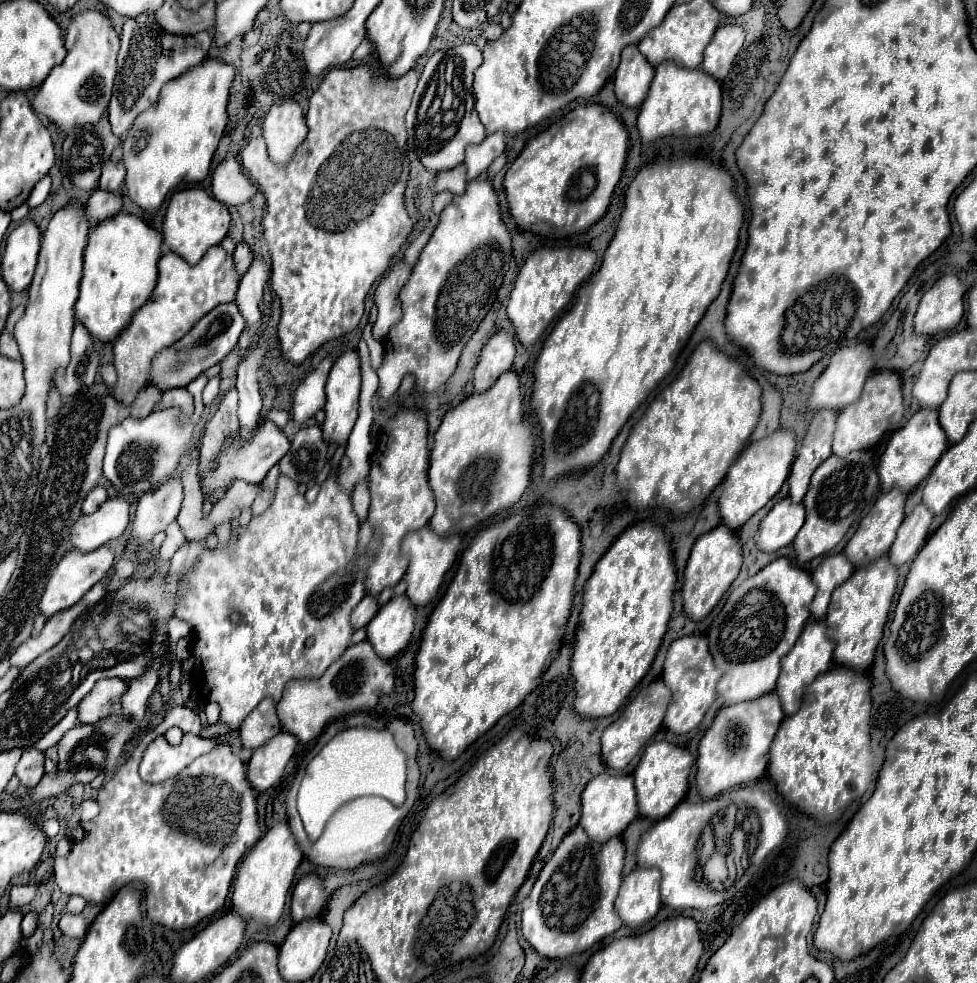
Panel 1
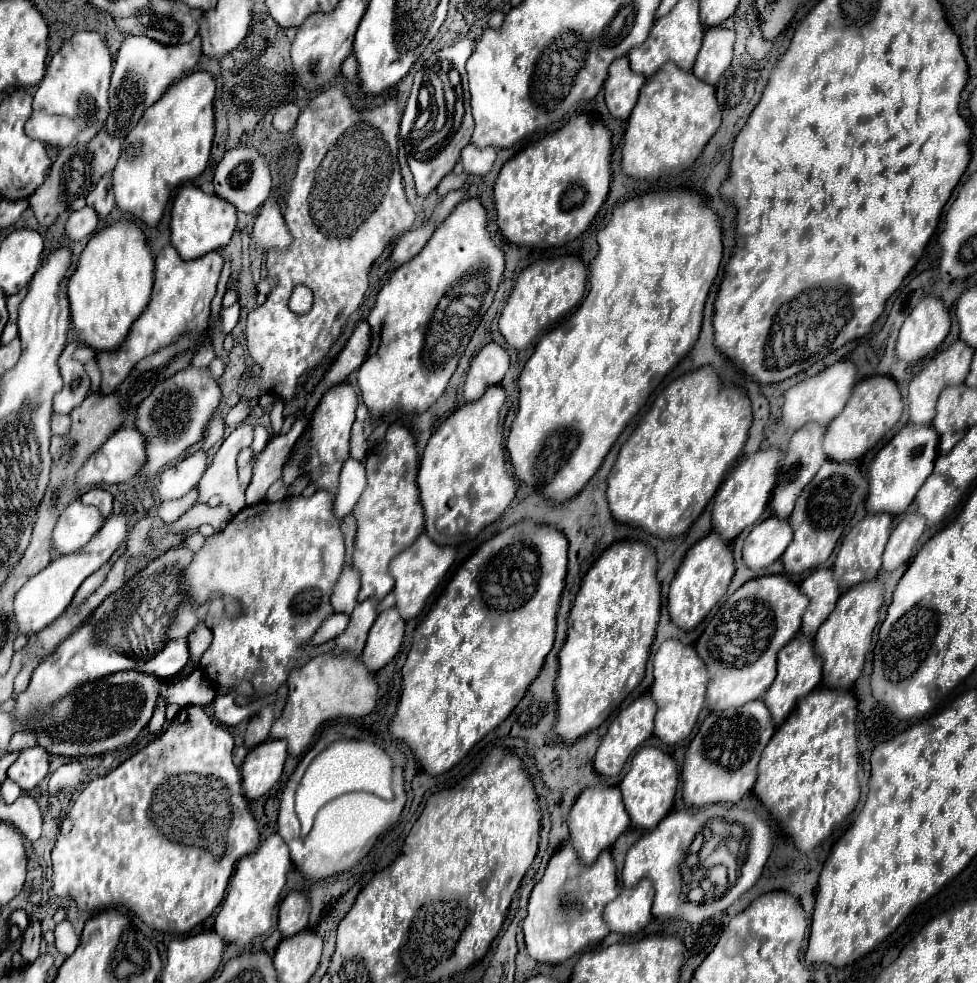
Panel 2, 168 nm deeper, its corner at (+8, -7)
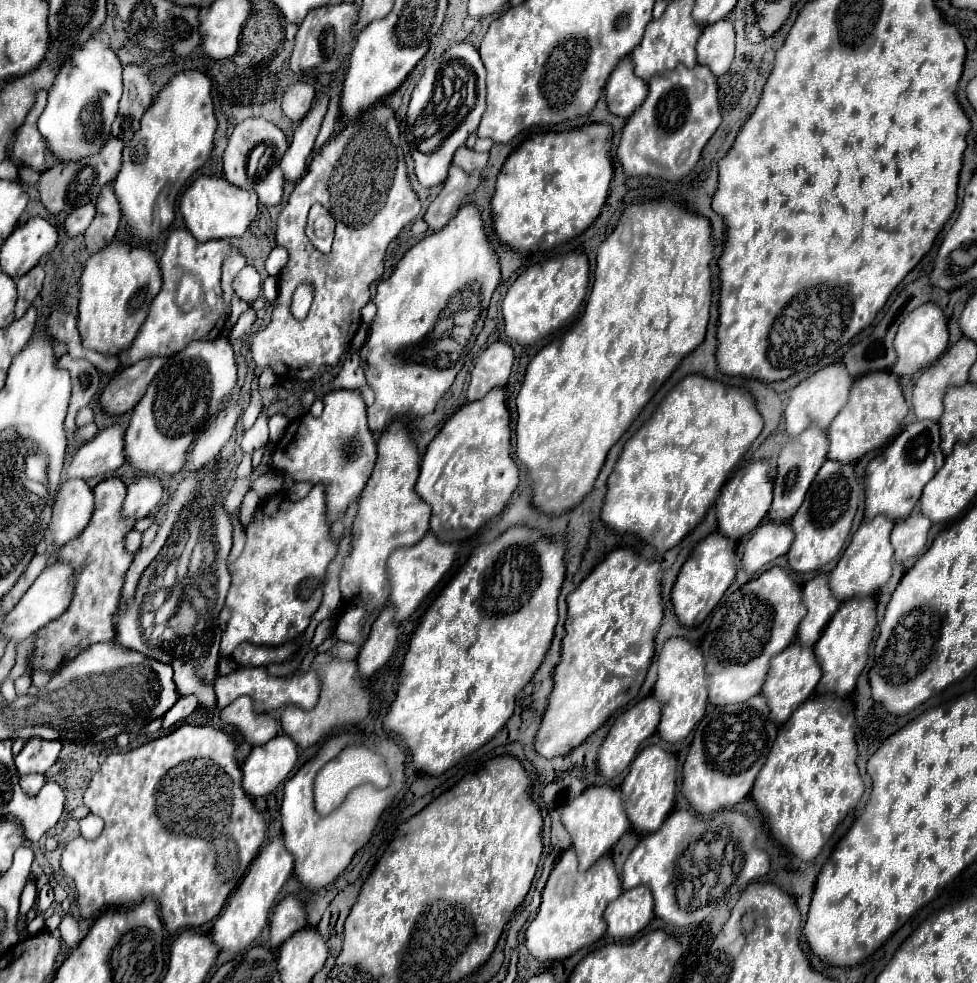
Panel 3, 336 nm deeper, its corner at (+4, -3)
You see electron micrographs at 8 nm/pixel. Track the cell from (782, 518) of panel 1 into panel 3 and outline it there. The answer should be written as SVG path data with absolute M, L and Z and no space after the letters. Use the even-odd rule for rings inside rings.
M775 521L761 523L745 545L745 555L741 561L743 569L747 573L759 571L769 561L777 559L779 555L785 555L791 547L791 541L793 531L789 523L775 523Z

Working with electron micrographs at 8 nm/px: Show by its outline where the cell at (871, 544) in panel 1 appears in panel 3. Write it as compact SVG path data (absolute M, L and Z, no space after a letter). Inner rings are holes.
M879 515L871 521L863 521L859 529L853 533L851 543L845 549L843 557L839 559L837 567L829 573L833 595L839 601L845 601L851 597L867 597L889 581L891 565L893 565L893 547L889 543L891 529L893 529L893 521L885 515Z

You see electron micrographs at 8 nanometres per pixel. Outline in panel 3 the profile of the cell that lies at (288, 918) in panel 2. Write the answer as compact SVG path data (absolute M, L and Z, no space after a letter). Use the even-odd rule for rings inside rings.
M295 895L281 899L271 917L271 947L279 947L287 937L307 927L307 915L303 903Z

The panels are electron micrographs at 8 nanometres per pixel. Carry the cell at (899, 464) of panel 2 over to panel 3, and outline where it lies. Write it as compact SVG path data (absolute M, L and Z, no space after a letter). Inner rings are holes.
M915 421L903 429L869 465L865 479L865 521L875 515L889 515L891 519L903 519L911 513L921 497L923 487L933 479L943 465L943 453L939 449L939 425L935 421Z

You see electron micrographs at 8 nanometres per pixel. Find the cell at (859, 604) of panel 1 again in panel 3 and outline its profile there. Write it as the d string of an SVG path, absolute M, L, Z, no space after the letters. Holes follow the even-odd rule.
M853 597L851 601L843 601L841 603L841 607L837 609L837 613L829 621L829 625L825 627L821 639L813 647L815 657L817 657L817 661L819 661L821 669L823 669L823 677L817 683L817 693L833 693L837 697L849 697L853 693L857 677L859 677L859 673L867 665L867 653L869 653L869 645L873 641L875 625L877 625L877 603L875 603L873 597Z

